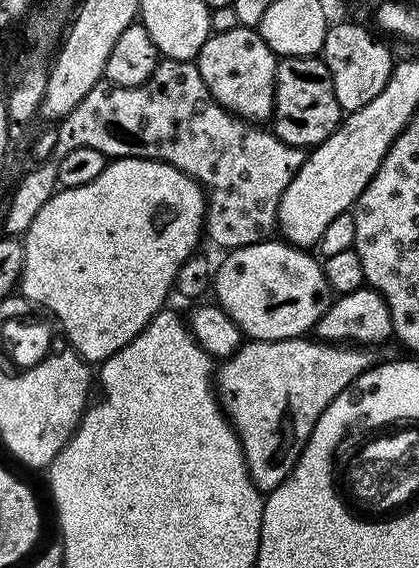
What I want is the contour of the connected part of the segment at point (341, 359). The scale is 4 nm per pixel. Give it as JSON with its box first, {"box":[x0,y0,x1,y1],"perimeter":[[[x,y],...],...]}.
{"box":[214,336,374,492],"perimeter":[[[301,336],[298,338],[287,338],[286,340],[266,340],[265,342],[248,340],[234,352],[232,358],[219,363],[218,369],[214,374],[216,396],[220,403],[220,408],[224,412],[224,417],[231,422],[232,429],[236,431],[236,434],[240,438],[240,444],[244,448],[244,459],[248,465],[248,474],[252,477],[252,482],[256,485],[257,490],[261,492],[271,492],[274,488],[278,488],[278,484],[282,484],[282,480],[286,480],[286,476],[295,468],[296,461],[300,459],[300,453],[303,452],[304,445],[308,443],[308,437],[312,435],[312,429],[318,420],[318,416],[322,416],[324,409],[331,404],[357,376],[372,369],[374,365],[372,353],[373,351],[371,349],[361,348],[356,344],[333,344],[331,342]]]}

